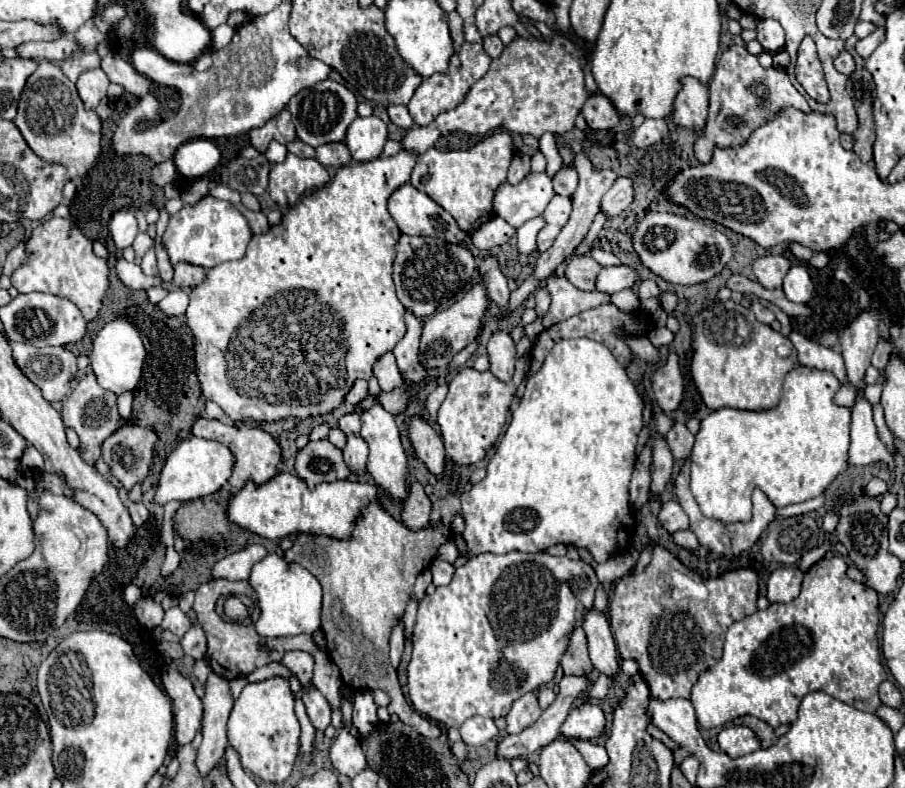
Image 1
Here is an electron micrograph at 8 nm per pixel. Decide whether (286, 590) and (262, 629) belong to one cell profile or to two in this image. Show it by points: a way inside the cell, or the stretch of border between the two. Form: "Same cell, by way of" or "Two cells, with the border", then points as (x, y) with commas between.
Same cell, by way of (270, 608)

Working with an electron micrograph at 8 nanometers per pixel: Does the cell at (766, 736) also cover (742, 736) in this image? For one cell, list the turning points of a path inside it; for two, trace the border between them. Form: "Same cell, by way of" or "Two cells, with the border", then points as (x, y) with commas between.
Two cells, with the border (737, 722), (738, 724), (744, 725), (745, 727), (749, 727), (749, 729), (752, 729), (757, 734), (758, 740), (761, 742), (762, 748)

